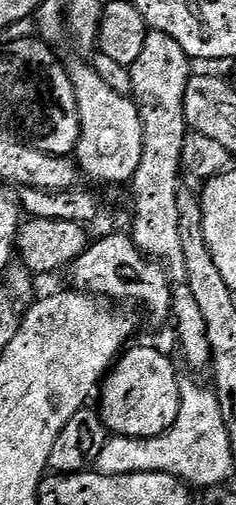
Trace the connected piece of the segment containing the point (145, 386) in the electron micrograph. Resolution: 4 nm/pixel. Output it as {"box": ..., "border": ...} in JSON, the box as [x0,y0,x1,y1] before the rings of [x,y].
{"box":[101,345,181,439],"border":[[[151,345],[130,349],[116,360],[101,382],[103,423],[123,439],[160,437],[171,430],[181,411],[181,380],[175,374],[174,363],[161,350]]]}

